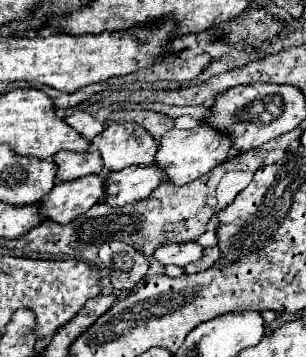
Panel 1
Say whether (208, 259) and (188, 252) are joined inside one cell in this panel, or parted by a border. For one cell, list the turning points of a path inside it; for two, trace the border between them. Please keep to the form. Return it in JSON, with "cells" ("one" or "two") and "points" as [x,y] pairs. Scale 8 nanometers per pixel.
{"cells":"two","points":[[183,268],[185,265],[194,263],[195,261],[201,259],[201,257],[203,256],[204,248]]}

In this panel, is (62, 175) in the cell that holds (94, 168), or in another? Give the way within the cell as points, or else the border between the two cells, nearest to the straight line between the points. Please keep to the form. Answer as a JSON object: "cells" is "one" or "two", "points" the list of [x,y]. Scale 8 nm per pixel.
{"cells":"one","points":[[78,172]]}

